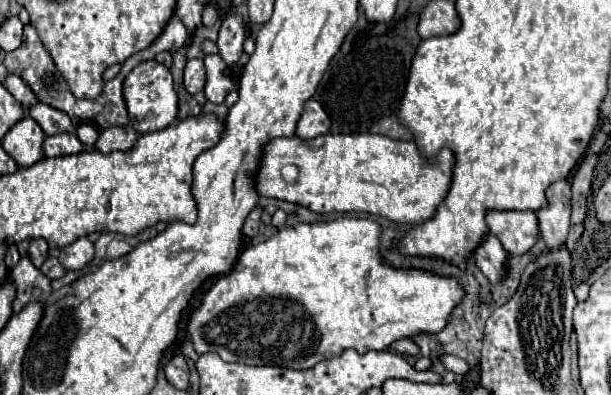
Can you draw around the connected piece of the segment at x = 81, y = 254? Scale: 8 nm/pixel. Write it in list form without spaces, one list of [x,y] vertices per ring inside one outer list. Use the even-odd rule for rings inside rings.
[[[84,236],[60,250],[58,260],[66,270],[80,270],[94,258],[94,244]]]

